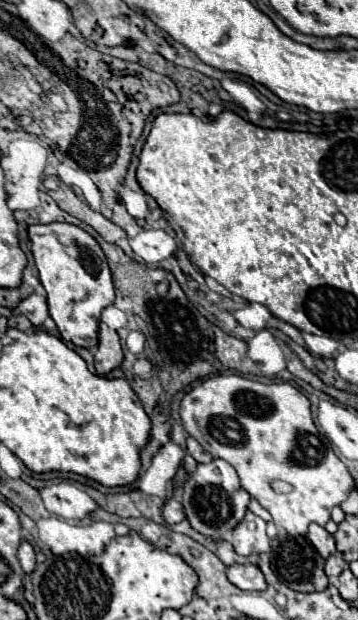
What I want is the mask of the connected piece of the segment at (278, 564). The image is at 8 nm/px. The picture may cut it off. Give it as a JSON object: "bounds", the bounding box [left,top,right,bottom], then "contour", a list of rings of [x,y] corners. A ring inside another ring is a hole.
{"bounds":[271,535,329,593],"contour":[[[279,535],[271,541],[271,569],[293,591],[315,593],[329,587],[329,579],[323,573],[325,559],[305,539],[289,539]]]}

